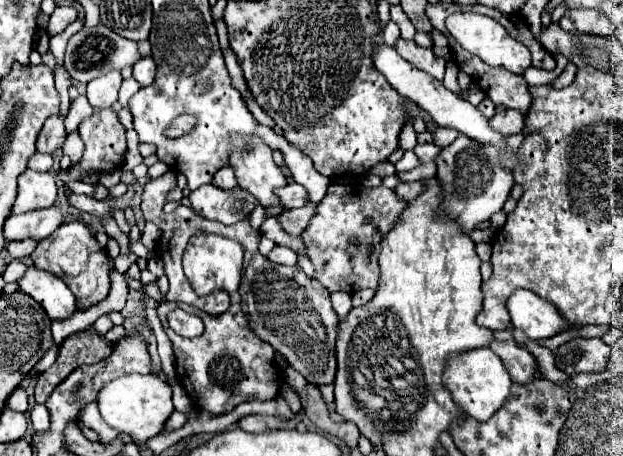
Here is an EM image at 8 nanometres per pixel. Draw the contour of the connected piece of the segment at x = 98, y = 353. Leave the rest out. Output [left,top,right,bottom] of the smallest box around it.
[35,328,113,404]

